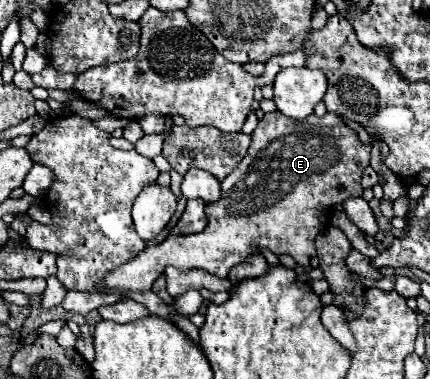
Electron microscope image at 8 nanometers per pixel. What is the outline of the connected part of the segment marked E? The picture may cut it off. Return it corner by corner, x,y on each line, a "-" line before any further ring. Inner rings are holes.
278,110
264,114
256,130
252,132
252,142
246,156
234,168
234,172
222,180
222,198
218,202
206,204
208,226
204,228
204,232
190,236
168,236
162,244
146,246
124,266
108,272
104,280
96,284
96,288
104,294
120,296
126,296
128,292
148,292
168,264
180,270
204,268
218,278
226,278
232,266
244,262
252,254
258,254
260,248
268,248
276,256
290,254
298,266
310,266
310,258
316,256
314,240
328,228
332,208
348,196
362,196
360,176
370,164
370,148
372,146
364,144
358,134
344,122
344,118
336,114
326,114
322,118
310,114
304,120
288,118

